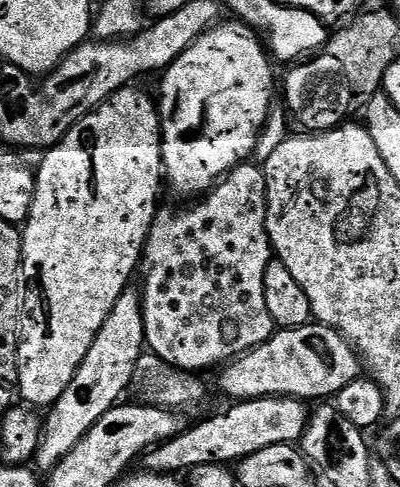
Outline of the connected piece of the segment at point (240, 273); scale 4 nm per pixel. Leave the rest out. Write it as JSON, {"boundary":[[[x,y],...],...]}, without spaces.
{"boundary":[[[248,161],[239,164],[234,171],[227,172],[206,195],[198,200],[196,207],[183,211],[178,215],[173,208],[167,205],[160,206],[155,213],[155,220],[151,232],[147,234],[147,245],[143,249],[142,262],[147,263],[147,276],[143,279],[141,294],[143,296],[143,320],[145,321],[146,346],[150,354],[163,360],[168,367],[177,367],[188,373],[203,373],[206,367],[218,368],[232,359],[238,359],[247,351],[259,347],[273,334],[273,324],[269,317],[269,309],[265,305],[265,269],[271,264],[273,252],[271,239],[267,235],[267,182],[262,170],[254,162]]]}

